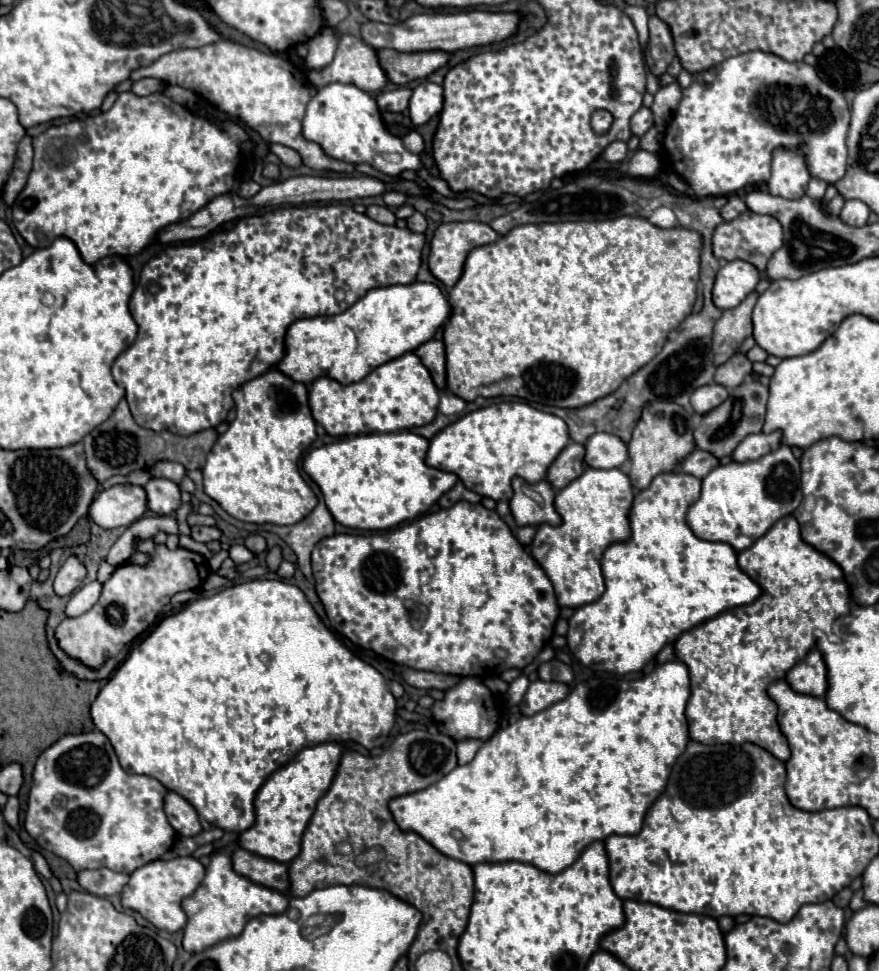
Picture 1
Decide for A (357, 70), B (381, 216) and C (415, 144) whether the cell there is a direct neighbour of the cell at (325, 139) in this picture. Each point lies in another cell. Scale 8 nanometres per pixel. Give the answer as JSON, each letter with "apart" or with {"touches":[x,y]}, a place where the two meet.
{"A":{"touches":[348,84]},"B":"apart","C":{"touches":[406,148]}}

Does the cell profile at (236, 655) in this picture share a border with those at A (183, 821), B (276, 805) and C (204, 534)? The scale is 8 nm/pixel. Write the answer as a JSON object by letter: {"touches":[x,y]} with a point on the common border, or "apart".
{"A":{"touches":[189,803]},"B":{"touches":[288,763]},"C":"apart"}

